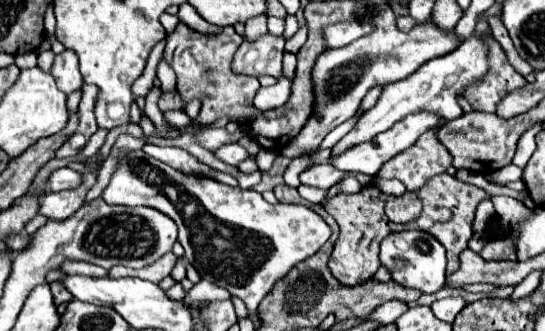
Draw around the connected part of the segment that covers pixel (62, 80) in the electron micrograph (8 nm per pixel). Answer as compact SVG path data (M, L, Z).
M65 48L61 54L55 56L55 62L51 66L51 74L55 74L59 90L65 94L71 94L73 90L83 86L83 78L79 74L79 60L77 54L69 48Z

